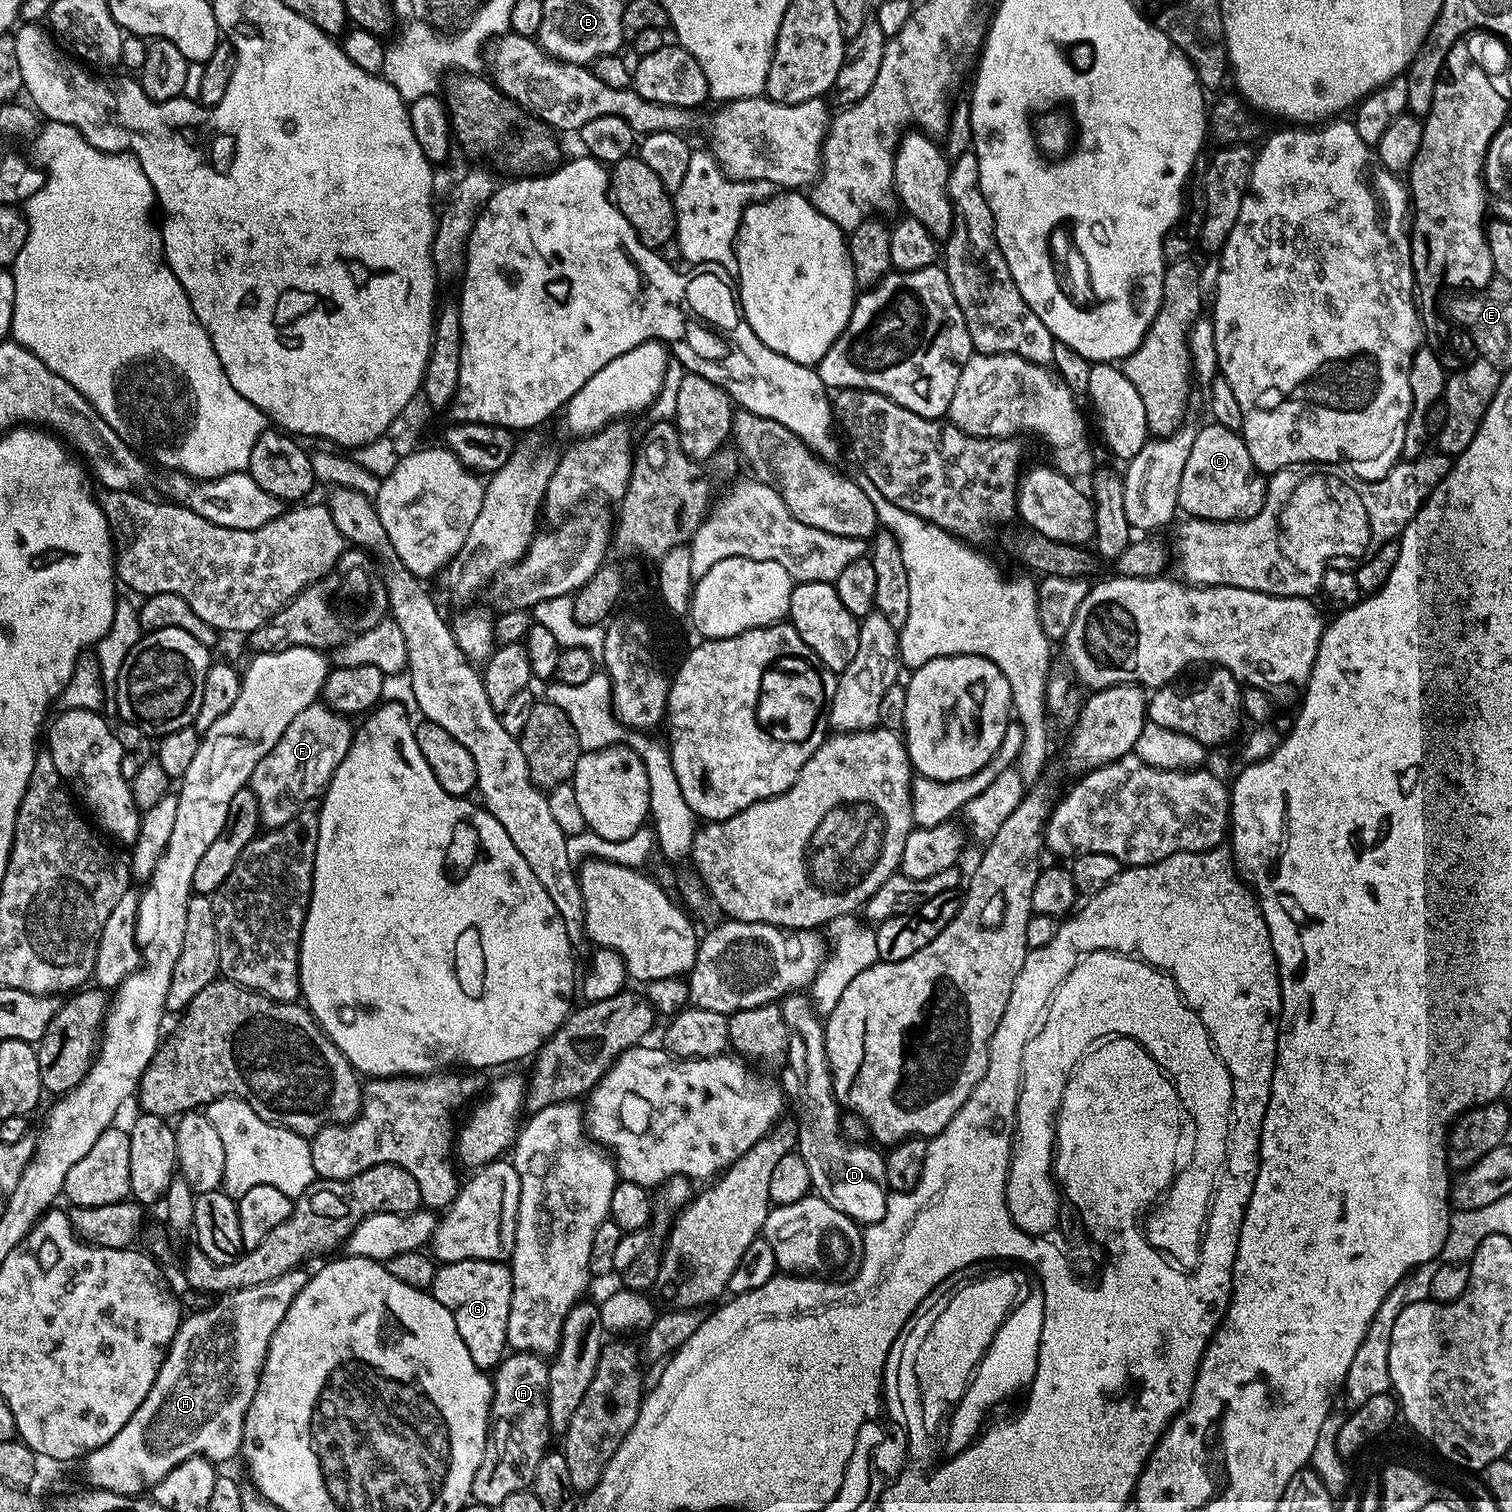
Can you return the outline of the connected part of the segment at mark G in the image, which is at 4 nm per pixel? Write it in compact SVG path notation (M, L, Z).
M463 1260L453 1264L440 1264L430 1289L430 1295L454 1318L470 1358L479 1368L495 1369L504 1359L508 1348L508 1319L512 1297L512 1269L498 1260Z

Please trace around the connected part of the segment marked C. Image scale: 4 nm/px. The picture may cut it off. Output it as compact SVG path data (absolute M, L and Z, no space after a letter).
M1208 422L1197 431L1186 458L1186 470L1182 470L1182 482L1178 482L1179 511L1197 520L1250 520L1264 505L1266 484L1259 478L1243 435Z

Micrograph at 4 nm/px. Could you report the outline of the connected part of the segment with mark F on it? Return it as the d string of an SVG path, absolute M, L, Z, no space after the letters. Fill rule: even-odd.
M323 702L311 704L294 718L294 722L290 722L290 726L286 726L286 734L275 740L265 751L262 762L254 766L250 781L252 793L258 798L260 823L265 829L271 830L290 822L290 818L305 811L307 800L315 796L317 799L323 793L342 758L346 758L353 735L353 721L333 712Z

